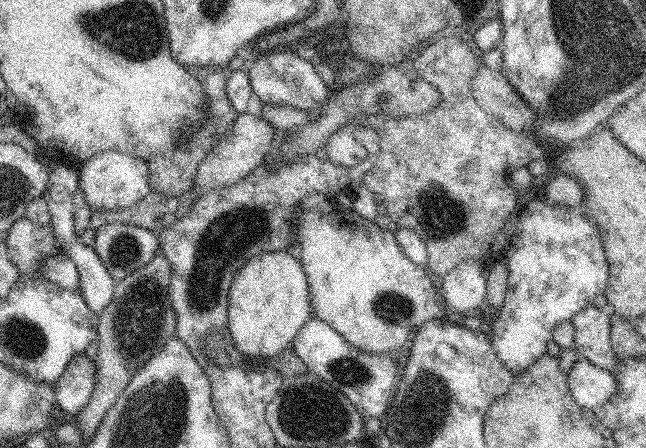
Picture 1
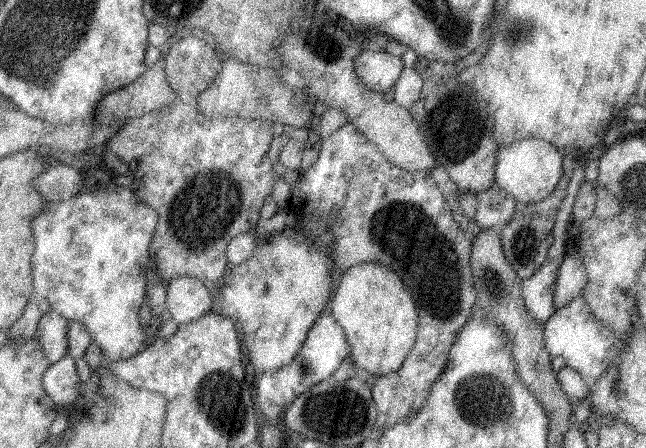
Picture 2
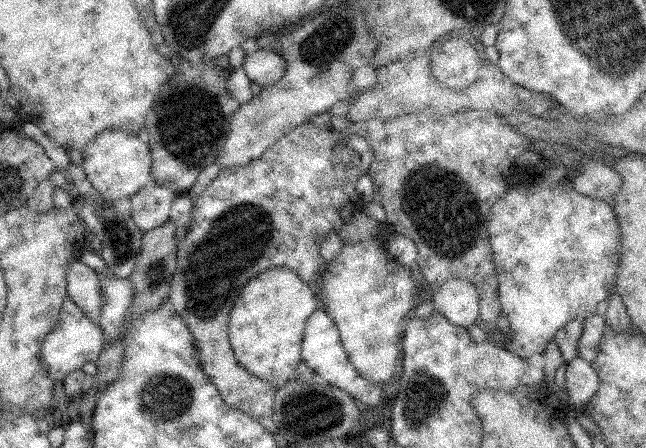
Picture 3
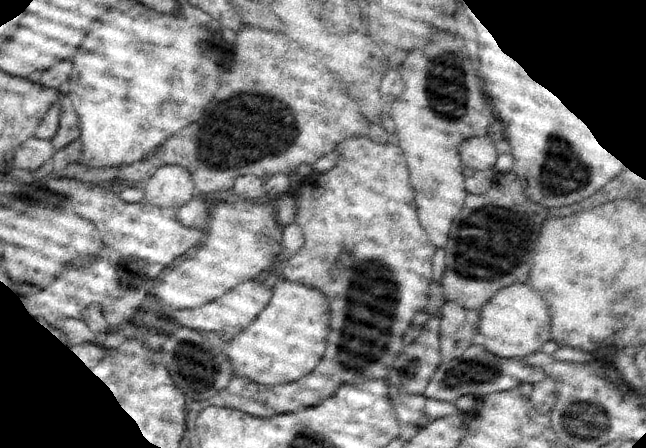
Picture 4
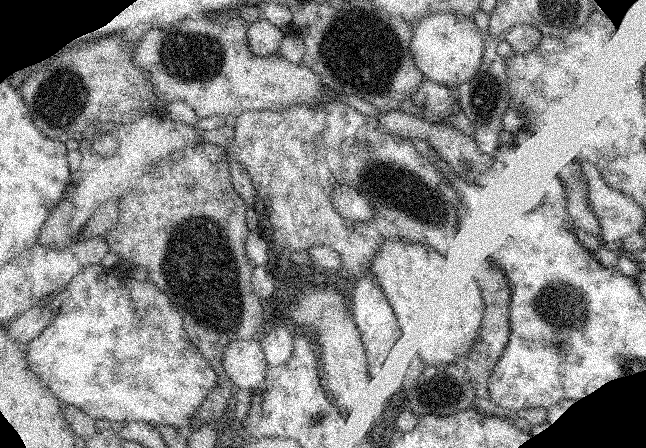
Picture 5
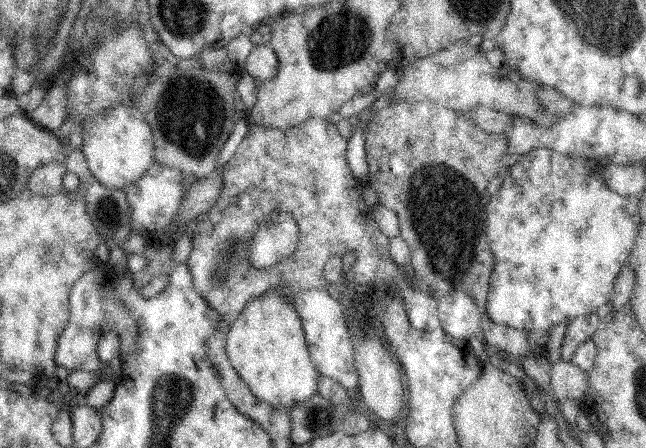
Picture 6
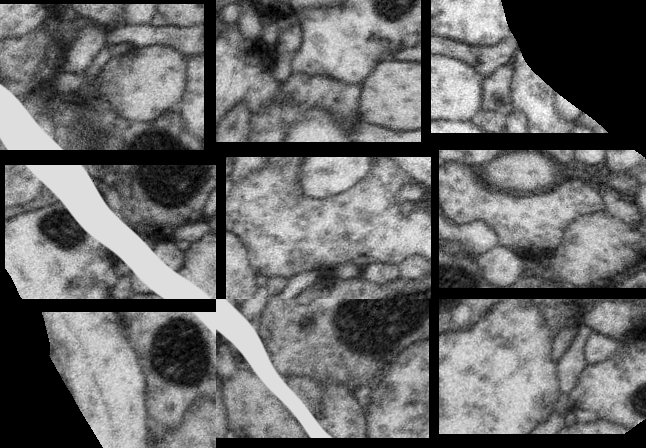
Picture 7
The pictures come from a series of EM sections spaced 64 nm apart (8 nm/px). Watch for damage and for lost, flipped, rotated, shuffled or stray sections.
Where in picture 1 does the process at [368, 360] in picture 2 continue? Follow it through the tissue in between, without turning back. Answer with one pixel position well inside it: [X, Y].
[266, 300]

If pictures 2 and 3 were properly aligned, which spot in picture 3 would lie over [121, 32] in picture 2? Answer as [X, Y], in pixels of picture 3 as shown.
[524, 32]

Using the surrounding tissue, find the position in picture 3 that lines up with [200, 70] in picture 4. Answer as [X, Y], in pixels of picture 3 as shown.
[518, 201]

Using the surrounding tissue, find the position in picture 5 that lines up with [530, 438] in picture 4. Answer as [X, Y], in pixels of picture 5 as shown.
[565, 64]

